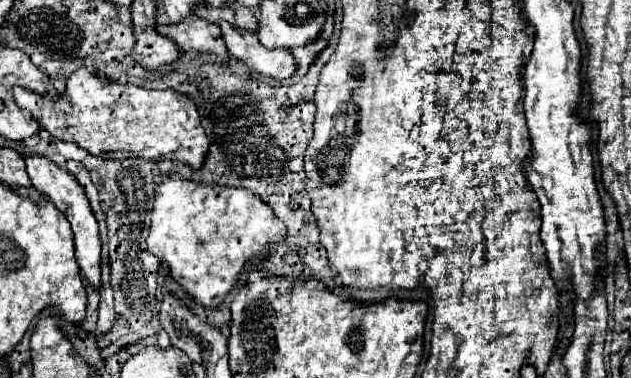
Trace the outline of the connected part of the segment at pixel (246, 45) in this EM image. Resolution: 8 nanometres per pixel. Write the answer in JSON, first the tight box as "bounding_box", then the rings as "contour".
{"bounding_box":[218,20,296,80],"contour":[[[220,20],[218,26],[222,28],[222,38],[226,42],[228,52],[234,54],[236,58],[242,58],[242,62],[250,70],[256,70],[256,72],[260,72],[264,76],[270,76],[272,80],[286,80],[286,78],[290,78],[294,74],[296,66],[294,66],[294,58],[292,58],[292,54],[288,50],[284,50],[284,48],[272,48],[272,50],[268,50],[266,46],[260,44],[260,40],[252,32],[248,32],[248,30],[244,32],[244,28],[236,28],[236,26],[228,24],[226,20]]]}

